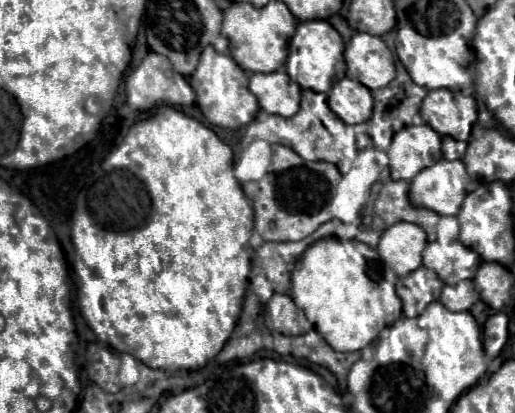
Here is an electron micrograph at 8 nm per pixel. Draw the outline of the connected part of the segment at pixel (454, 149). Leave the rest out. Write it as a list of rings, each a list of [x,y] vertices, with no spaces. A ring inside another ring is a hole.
[[[442,137],[442,151],[446,159],[462,159],[467,148],[467,142],[450,139],[450,137]]]

